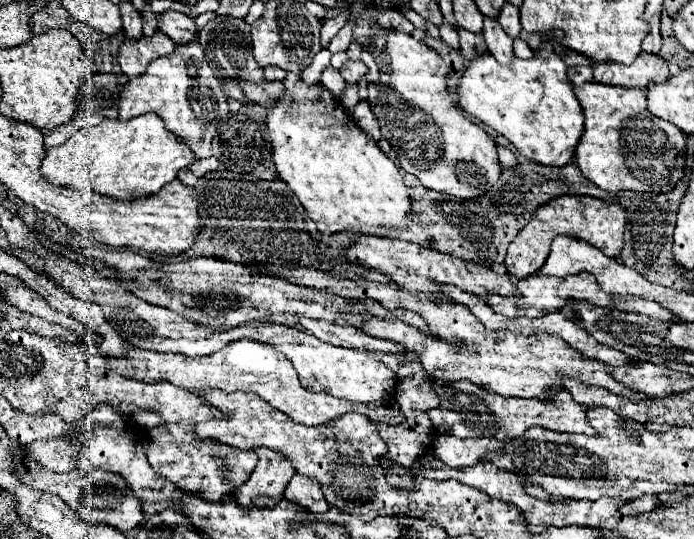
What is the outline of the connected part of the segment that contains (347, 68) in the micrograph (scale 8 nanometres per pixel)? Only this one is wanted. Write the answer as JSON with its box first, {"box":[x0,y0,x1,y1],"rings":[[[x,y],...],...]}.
{"box":[341,61,367,83],"rings":[[[347,61],[341,67],[341,75],[347,83],[357,83],[365,73],[367,73],[367,67],[363,61]]]}

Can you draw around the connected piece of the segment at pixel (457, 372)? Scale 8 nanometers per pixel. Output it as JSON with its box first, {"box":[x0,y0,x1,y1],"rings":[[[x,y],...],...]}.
{"box":[343,279,647,401],"rings":[[[343,279],[347,291],[343,295],[359,295],[371,297],[379,301],[387,309],[409,309],[423,317],[429,333],[423,333],[419,327],[403,323],[401,319],[381,319],[381,317],[367,317],[365,323],[361,323],[361,315],[349,315],[349,325],[365,331],[371,337],[377,339],[389,339],[399,345],[403,345],[407,351],[417,353],[421,359],[425,371],[435,381],[457,381],[457,379],[469,379],[473,383],[481,383],[489,387],[489,391],[497,391],[503,397],[539,397],[545,395],[547,389],[563,389],[563,375],[581,379],[587,385],[603,387],[615,395],[623,395],[631,401],[645,399],[647,395],[637,393],[623,383],[617,383],[611,377],[609,365],[589,359],[585,355],[579,355],[575,349],[571,349],[565,341],[549,335],[535,335],[535,337],[523,337],[519,333],[511,331],[495,331],[489,333],[471,313],[465,305],[453,303],[449,299],[433,299],[425,293],[417,295],[405,289],[393,289],[389,283],[377,283],[367,279]]]}

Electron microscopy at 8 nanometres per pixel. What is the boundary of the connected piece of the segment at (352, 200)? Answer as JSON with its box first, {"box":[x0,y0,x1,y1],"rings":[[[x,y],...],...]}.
{"box":[267,73,409,235],"rings":[[[287,73],[283,79],[285,91],[275,101],[275,105],[267,107],[267,129],[273,147],[273,163],[277,167],[279,179],[283,179],[301,205],[307,209],[309,217],[317,223],[317,229],[325,235],[337,231],[349,231],[355,225],[385,225],[385,227],[401,227],[409,225],[405,217],[409,207],[409,191],[403,183],[403,175],[399,167],[379,149],[379,145],[355,125],[345,107],[341,107],[335,95],[323,87],[321,83],[307,85],[301,75]]]}

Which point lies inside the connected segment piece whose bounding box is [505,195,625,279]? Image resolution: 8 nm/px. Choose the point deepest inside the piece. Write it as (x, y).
(600, 223)

